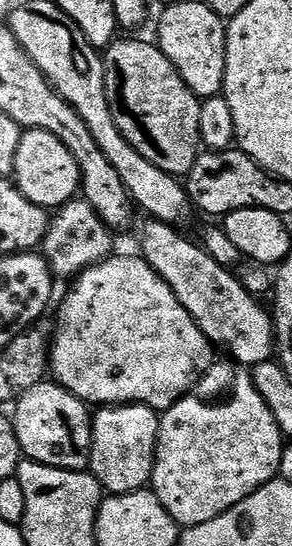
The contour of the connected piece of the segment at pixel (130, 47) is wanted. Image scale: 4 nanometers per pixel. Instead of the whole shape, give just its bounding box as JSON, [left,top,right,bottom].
[104,37,203,177]

